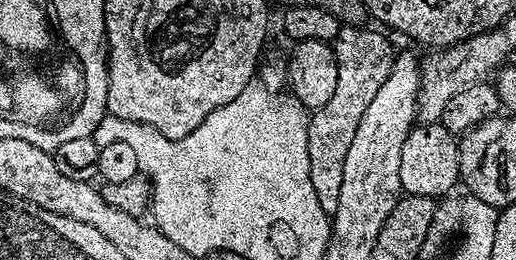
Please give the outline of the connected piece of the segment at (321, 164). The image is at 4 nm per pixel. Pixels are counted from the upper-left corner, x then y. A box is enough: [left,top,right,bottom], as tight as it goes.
[306,25,396,213]

